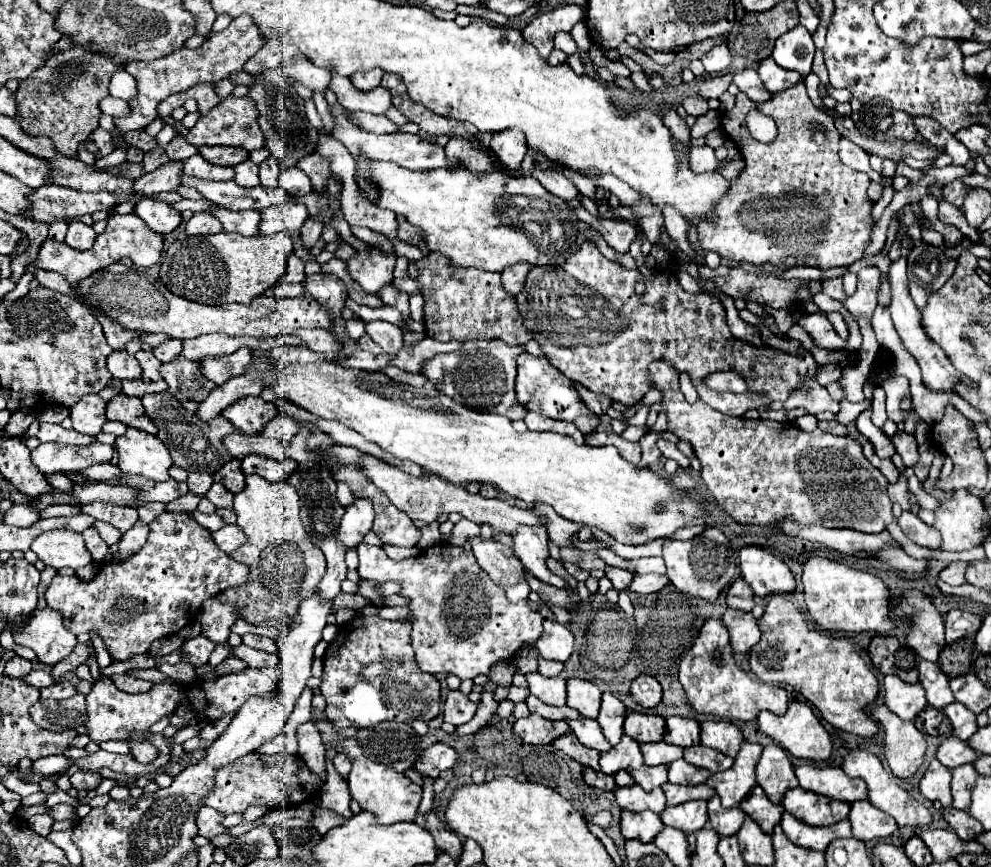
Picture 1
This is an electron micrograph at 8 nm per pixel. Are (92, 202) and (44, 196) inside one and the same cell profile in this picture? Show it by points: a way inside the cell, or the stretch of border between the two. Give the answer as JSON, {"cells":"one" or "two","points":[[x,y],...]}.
{"cells":"one","points":[[88,199]]}

